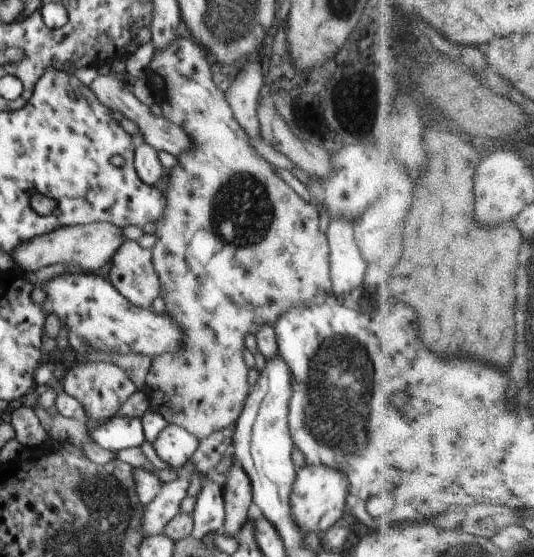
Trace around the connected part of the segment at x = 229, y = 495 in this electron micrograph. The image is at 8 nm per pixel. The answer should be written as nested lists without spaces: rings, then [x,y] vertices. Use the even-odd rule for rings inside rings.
[[[234,458],[229,472],[223,487],[225,521],[221,533],[227,537],[238,538],[241,528],[247,523],[248,506],[252,504],[253,492],[249,475]]]

